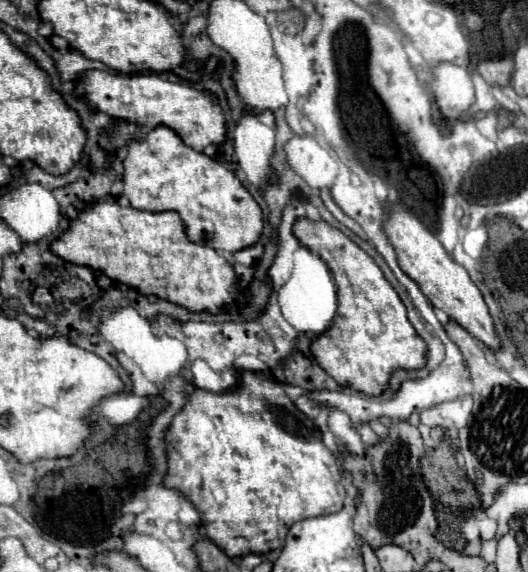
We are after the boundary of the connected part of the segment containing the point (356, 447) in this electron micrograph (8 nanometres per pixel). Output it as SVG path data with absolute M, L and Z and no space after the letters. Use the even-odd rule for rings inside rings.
M326 408L326 412L328 412L328 428L332 430L332 434L342 440L342 444L348 448L350 454L364 456L368 452L368 444L362 442L354 422L336 408Z

